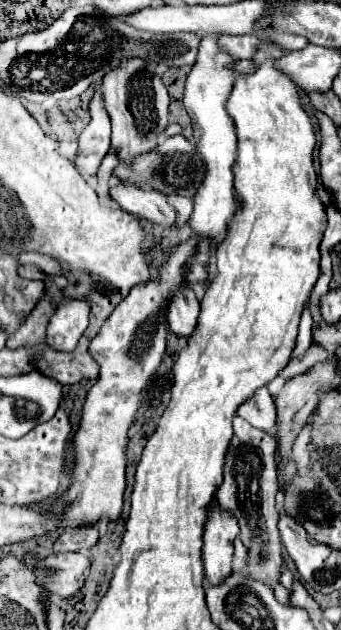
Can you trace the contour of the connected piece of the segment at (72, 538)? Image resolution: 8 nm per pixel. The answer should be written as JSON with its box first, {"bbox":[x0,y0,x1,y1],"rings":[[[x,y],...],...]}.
{"bbox":[53,527,97,553],"rings":[[[77,527],[67,529],[53,545],[55,553],[63,551],[85,551],[97,543],[97,527]]]}

